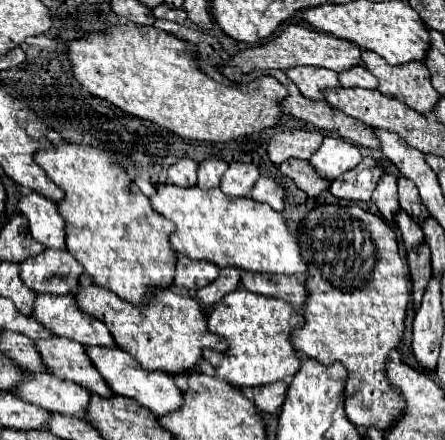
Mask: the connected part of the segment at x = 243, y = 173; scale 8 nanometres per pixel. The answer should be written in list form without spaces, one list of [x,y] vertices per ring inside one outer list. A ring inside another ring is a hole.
[[[232,162],[228,166],[228,170],[222,176],[220,182],[220,190],[226,196],[248,196],[252,186],[258,180],[258,168],[254,164],[240,164],[240,162]]]

